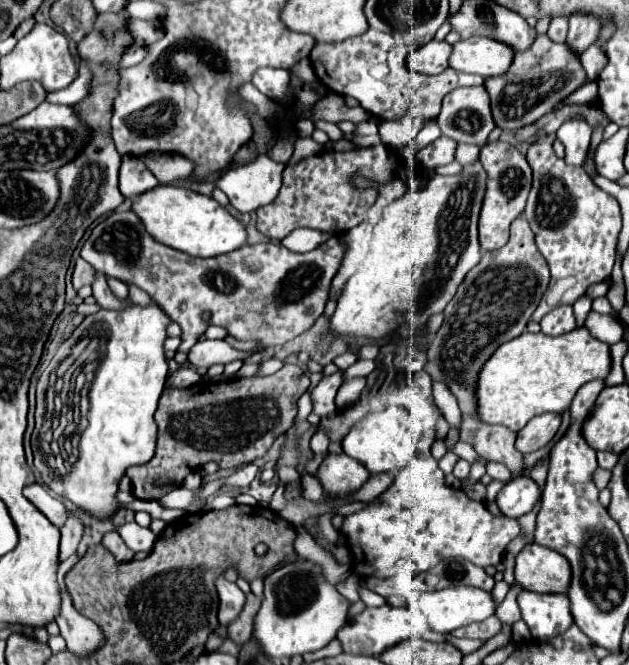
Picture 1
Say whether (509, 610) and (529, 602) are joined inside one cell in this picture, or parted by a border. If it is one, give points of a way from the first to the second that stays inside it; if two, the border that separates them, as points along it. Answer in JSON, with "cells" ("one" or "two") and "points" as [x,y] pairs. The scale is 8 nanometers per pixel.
{"cells":"two","points":[[522,619],[520,607],[517,603],[517,597],[519,596],[519,593],[521,593],[521,591],[524,590]]}

